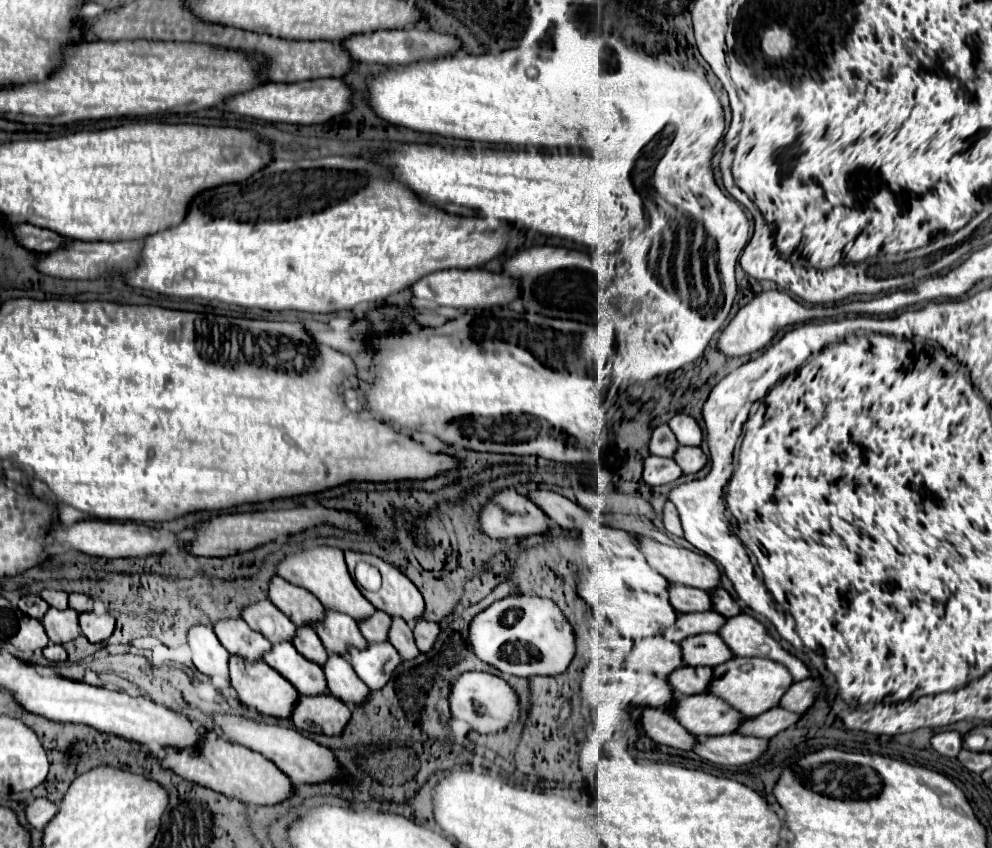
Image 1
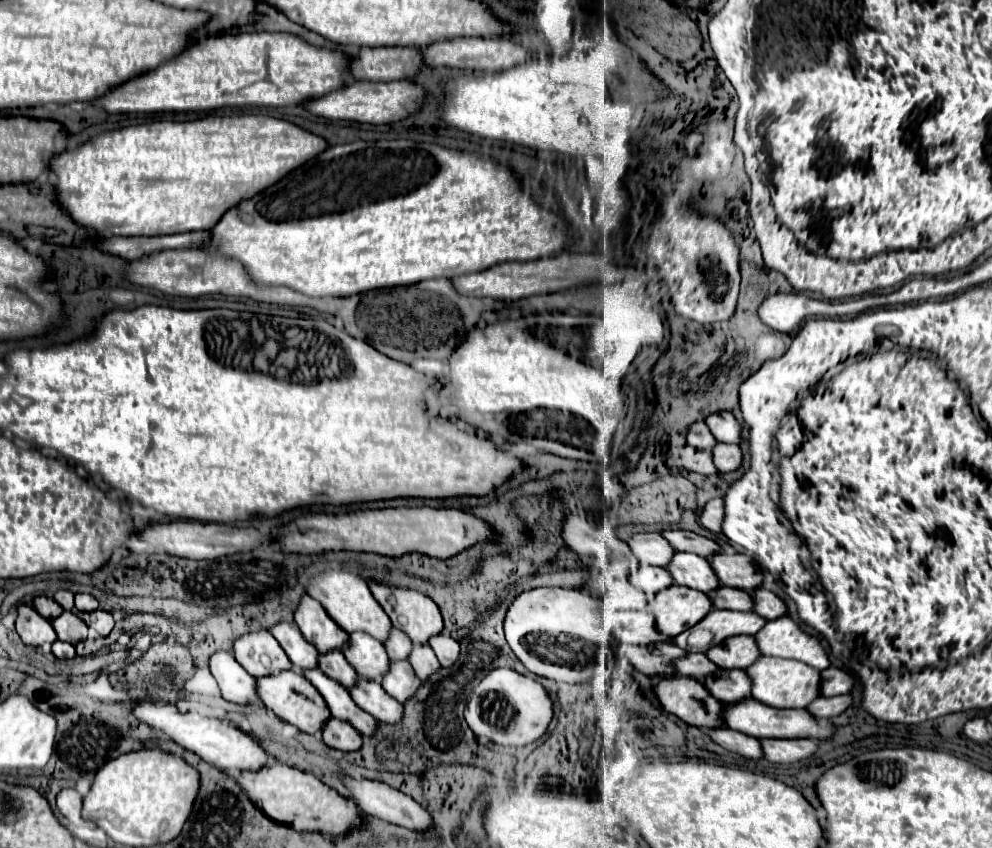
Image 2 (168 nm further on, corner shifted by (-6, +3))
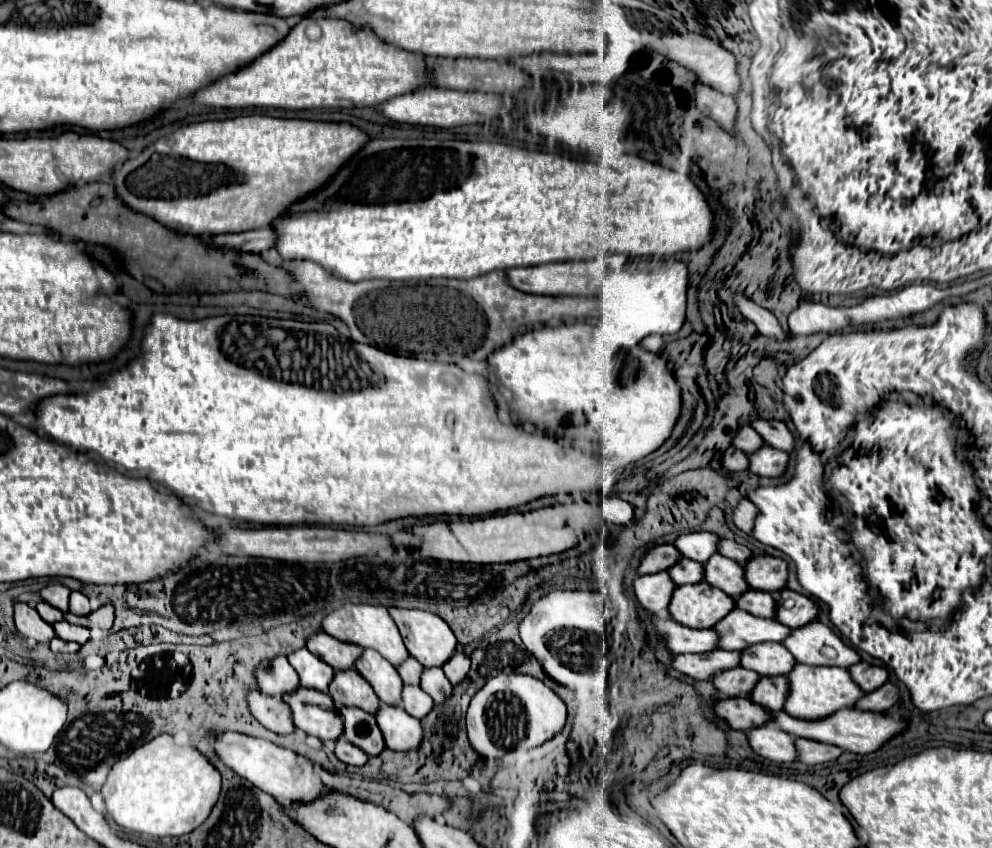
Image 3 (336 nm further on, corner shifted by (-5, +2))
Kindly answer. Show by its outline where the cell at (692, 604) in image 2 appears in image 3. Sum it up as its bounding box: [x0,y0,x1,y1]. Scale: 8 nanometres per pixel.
[669,582,735,628]

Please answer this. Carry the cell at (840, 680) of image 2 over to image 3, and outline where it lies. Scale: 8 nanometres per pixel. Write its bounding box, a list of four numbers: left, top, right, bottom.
[849,664,889,692]

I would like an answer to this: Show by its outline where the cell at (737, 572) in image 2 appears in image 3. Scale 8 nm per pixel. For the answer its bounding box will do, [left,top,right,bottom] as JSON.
[743,556,787,592]

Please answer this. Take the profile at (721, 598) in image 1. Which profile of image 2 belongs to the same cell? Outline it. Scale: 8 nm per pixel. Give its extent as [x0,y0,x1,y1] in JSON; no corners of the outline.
[752,587,786,621]

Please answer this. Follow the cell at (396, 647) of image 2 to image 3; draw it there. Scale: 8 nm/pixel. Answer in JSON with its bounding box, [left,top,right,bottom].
[397,656,423,684]

